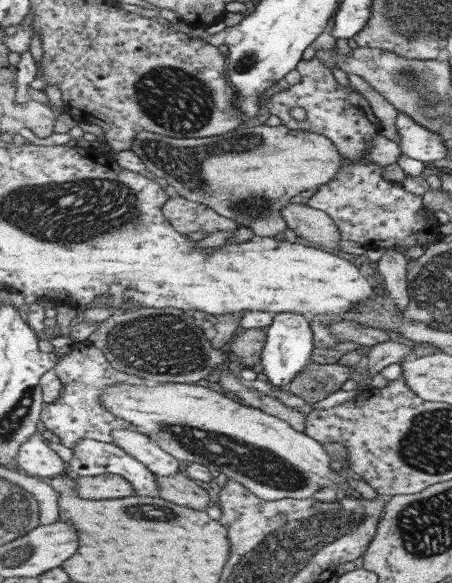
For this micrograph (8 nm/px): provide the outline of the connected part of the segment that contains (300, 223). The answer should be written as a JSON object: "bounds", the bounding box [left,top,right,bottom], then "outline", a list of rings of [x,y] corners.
{"bounds":[283,202,341,252],"outline":[[[289,202],[283,208],[288,228],[304,238],[310,245],[315,242],[321,249],[339,252],[341,231],[327,212],[306,204]]]}

